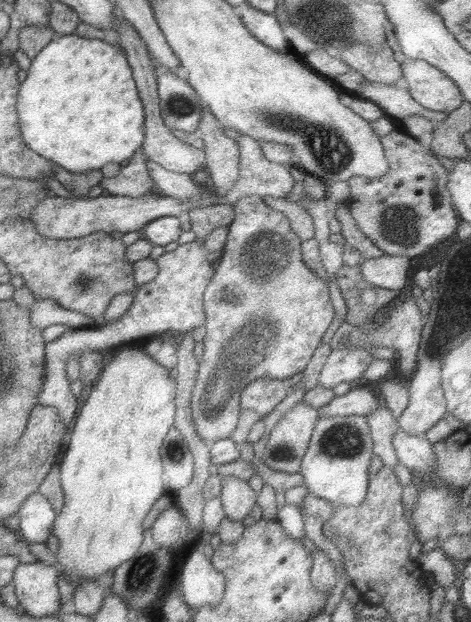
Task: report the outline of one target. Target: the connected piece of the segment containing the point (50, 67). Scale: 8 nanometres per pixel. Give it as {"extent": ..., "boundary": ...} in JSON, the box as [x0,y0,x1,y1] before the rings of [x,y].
{"extent":[16,34,144,174],"boundary":[[[74,34],[56,36],[46,48],[42,48],[30,62],[26,80],[20,84],[16,100],[18,128],[24,144],[38,156],[62,166],[70,174],[84,174],[90,170],[102,170],[106,162],[132,160],[134,152],[144,142],[144,108],[138,98],[136,84],[132,80],[132,68],[126,62],[122,48],[114,48],[102,42],[102,38],[88,40]]]}

